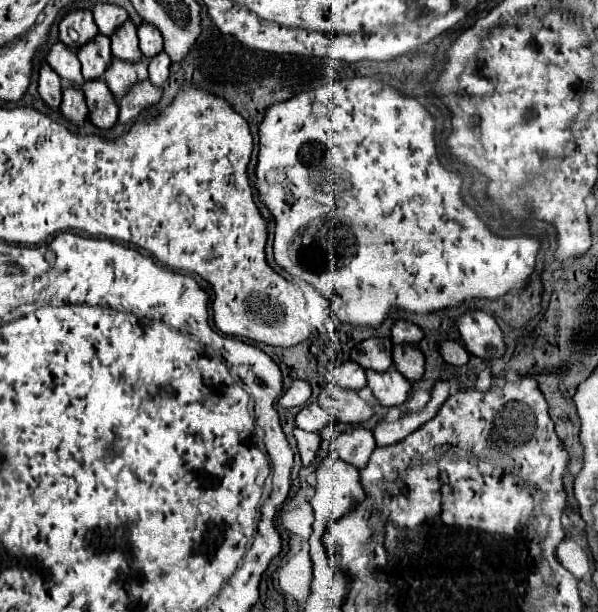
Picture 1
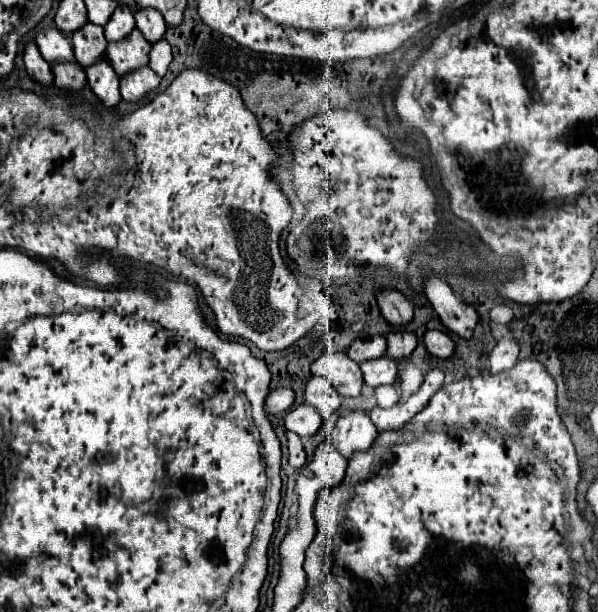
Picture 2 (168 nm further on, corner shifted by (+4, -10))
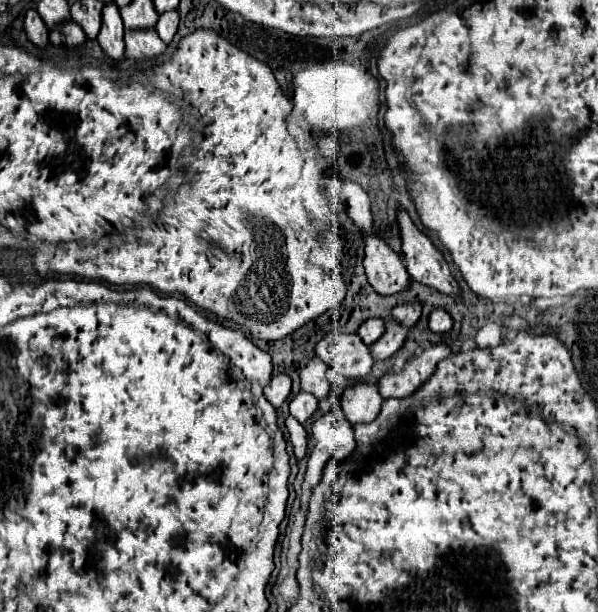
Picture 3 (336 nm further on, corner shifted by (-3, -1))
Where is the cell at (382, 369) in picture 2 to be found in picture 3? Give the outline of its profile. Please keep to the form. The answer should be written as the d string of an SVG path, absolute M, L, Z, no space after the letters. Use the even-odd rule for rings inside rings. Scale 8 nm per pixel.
M394 319L386 321L386 333L370 345L370 355L374 361L384 361L390 359L406 341L406 329L402 329Z

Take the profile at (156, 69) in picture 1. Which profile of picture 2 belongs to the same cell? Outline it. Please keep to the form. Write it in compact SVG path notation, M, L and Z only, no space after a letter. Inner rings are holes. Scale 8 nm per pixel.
M161 38L159 42L155 42L151 46L151 52L149 52L149 66L159 74L163 76L167 72L167 66L171 62L171 46L165 38Z

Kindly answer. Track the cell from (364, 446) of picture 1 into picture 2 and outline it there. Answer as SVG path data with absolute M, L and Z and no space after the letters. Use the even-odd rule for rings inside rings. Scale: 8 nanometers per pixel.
M351 410L343 414L331 430L331 442L341 456L351 458L353 452L365 452L377 438L375 424L367 412Z

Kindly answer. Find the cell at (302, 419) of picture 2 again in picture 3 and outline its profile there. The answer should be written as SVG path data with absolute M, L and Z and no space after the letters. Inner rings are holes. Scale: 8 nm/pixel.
M300 391L292 401L290 401L290 415L298 421L298 423L306 423L318 409L318 401L310 395Z

